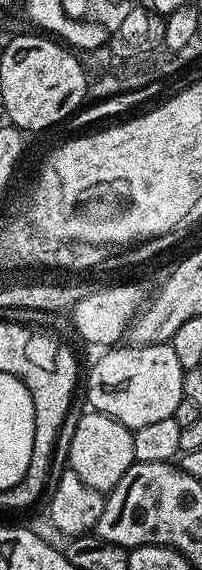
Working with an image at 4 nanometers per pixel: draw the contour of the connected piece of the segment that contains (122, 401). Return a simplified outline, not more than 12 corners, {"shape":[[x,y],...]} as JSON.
{"shape":[[166,342],[108,349],[92,411],[128,430],[173,418],[183,365]]}

